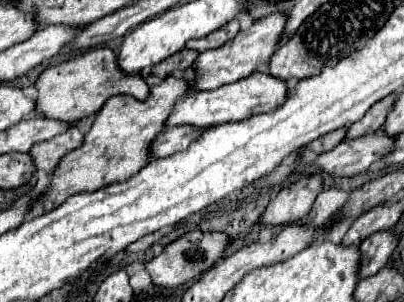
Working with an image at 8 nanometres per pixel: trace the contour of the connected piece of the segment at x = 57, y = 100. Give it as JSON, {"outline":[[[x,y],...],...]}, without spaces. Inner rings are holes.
{"outline":[[[95,48],[61,64],[49,66],[41,72],[35,86],[39,90],[37,110],[41,110],[47,118],[61,118],[65,122],[75,122],[99,112],[105,100],[115,94],[129,94],[137,100],[145,100],[149,96],[145,78],[141,74],[125,74],[119,70],[117,54],[111,48]]]}

